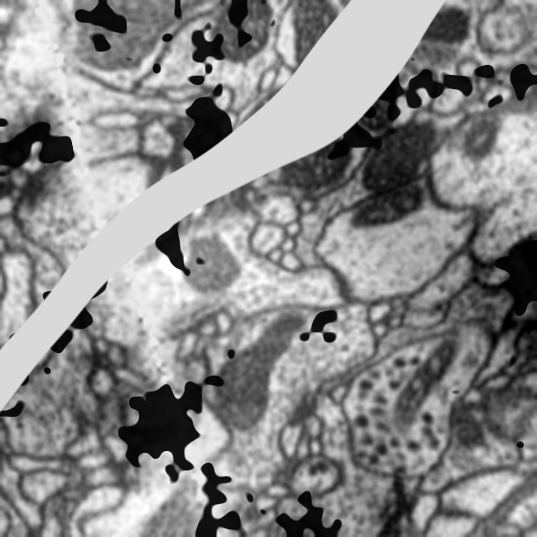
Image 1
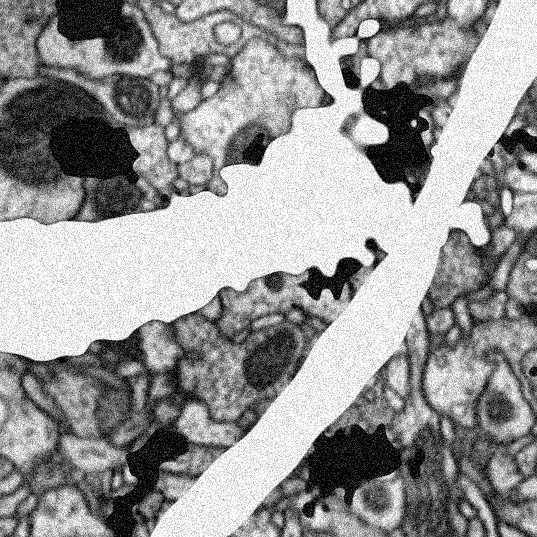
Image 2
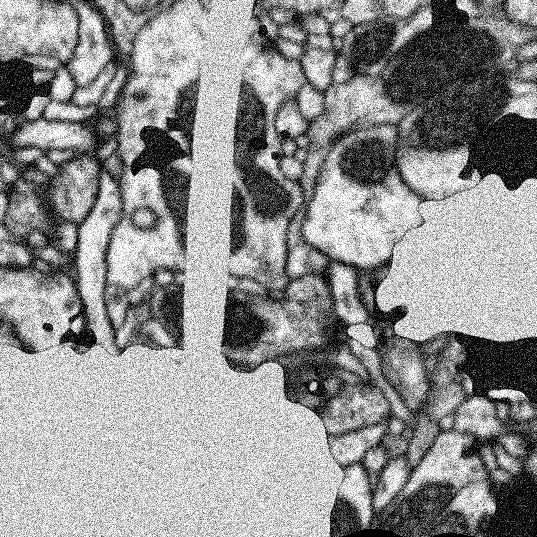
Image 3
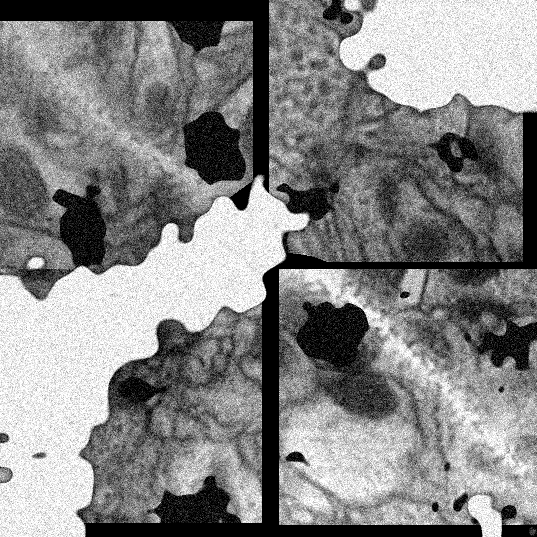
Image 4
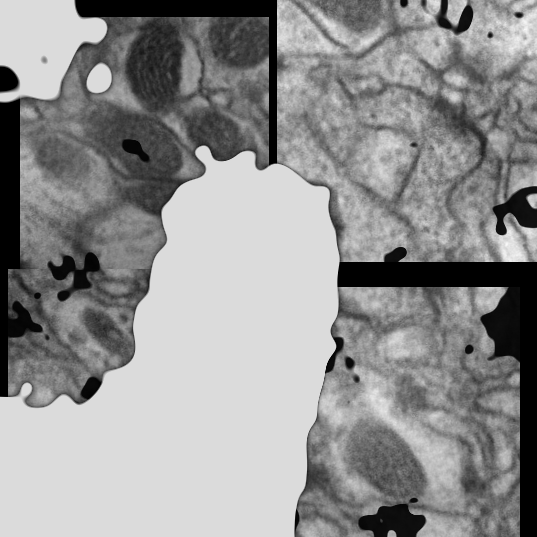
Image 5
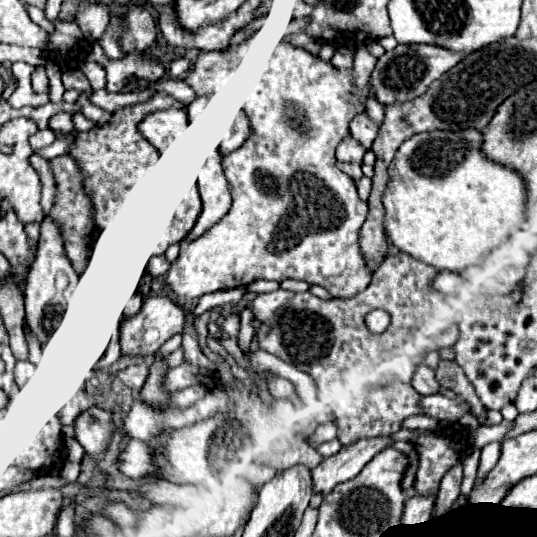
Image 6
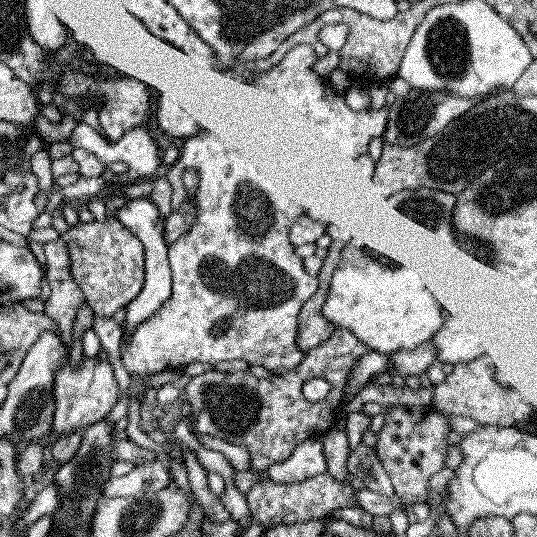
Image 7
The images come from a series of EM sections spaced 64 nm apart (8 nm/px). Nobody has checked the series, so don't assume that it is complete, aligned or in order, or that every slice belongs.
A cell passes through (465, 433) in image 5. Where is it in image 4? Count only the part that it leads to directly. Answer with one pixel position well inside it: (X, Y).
(57, 140)

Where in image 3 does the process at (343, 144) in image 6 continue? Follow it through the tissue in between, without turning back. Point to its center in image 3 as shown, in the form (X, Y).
(290, 122)

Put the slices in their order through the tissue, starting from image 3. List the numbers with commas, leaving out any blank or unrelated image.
3, 2, 7, 6, 4, 5, 1

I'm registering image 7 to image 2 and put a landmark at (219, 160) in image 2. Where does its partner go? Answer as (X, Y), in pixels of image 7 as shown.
(282, 214)

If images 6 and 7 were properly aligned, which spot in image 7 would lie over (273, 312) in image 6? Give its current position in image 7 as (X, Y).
(210, 393)

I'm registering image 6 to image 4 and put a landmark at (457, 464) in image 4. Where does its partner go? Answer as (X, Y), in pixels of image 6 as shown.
(353, 224)

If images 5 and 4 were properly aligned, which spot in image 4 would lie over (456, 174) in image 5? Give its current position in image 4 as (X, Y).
(117, 443)

